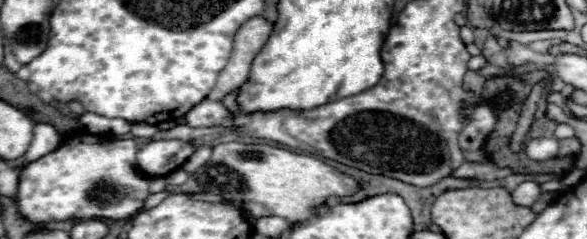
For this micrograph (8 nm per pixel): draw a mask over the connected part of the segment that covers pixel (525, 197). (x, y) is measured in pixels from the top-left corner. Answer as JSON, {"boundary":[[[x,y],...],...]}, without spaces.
{"boundary":[[[525,181],[525,183],[517,185],[515,191],[511,193],[513,203],[515,203],[515,205],[521,205],[521,207],[531,207],[531,205],[537,201],[539,195],[541,195],[541,189],[539,189],[539,185],[533,183],[533,181]]]}

